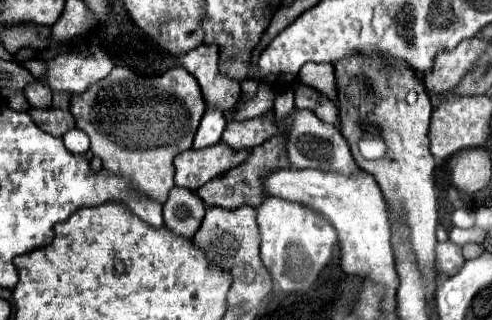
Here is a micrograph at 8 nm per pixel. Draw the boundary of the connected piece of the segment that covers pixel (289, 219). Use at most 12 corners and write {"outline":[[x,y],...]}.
{"outline":[[279,197],[257,209],[261,261],[279,291],[309,291],[335,227]]}

